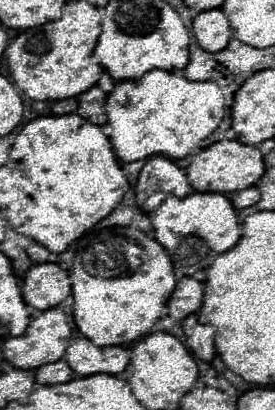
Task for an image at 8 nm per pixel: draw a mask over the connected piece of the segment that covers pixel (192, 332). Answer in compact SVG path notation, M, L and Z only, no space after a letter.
M197 313L189 315L183 321L183 329L185 329L185 335L187 335L187 347L199 359L211 361L215 357L215 339L217 339L219 331L215 331L215 325L201 325L193 319L197 319Z

